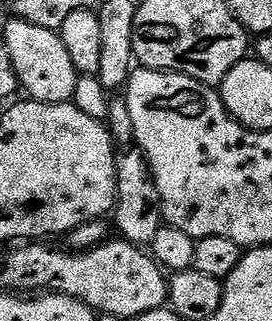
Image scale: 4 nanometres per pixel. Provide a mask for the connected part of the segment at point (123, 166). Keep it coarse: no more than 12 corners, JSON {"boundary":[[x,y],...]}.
{"boundary":[[125,97],[110,100],[118,192],[112,219],[127,242],[163,225],[158,189],[135,145]]}

